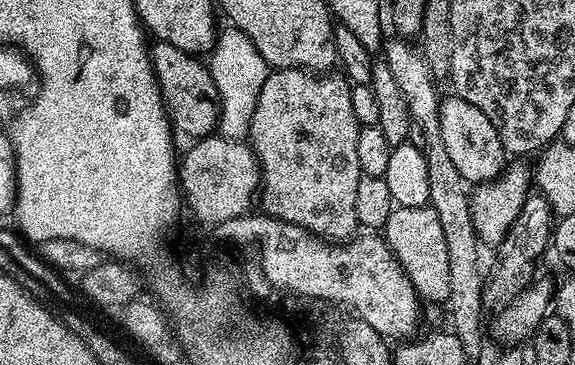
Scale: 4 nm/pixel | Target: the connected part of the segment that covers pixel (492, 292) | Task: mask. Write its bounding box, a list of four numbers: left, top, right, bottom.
[482,194,555,310]

